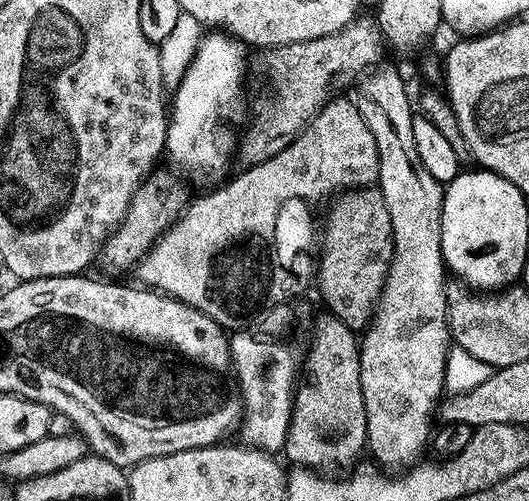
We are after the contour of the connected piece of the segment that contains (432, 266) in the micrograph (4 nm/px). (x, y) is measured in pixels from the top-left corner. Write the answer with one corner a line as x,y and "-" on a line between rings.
380,66
357,82
355,104
378,147
380,189
392,227
392,257
373,318
360,338
361,390
367,419
366,444
380,466
408,468
416,464
433,435
433,414
445,386
446,360
453,345
446,317
447,267
442,259
442,199
444,186
425,169
413,137
415,109
400,73

